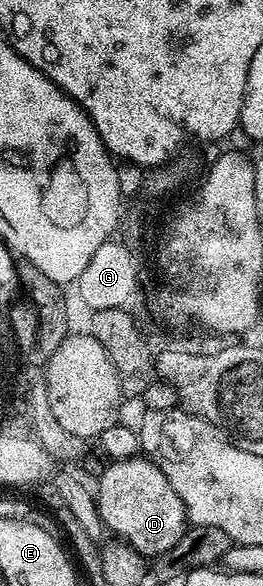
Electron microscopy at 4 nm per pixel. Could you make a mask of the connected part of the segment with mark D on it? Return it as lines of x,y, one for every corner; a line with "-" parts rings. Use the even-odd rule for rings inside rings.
133,458
130,460
113,460
107,465
109,468
100,476
100,489
95,489
95,500
100,516
104,520
104,527
113,537
119,538
134,550
138,550
145,558
155,558
166,554
178,541
184,537
189,527
188,515
184,509
182,498
174,494
174,486
162,474
158,465
147,458

